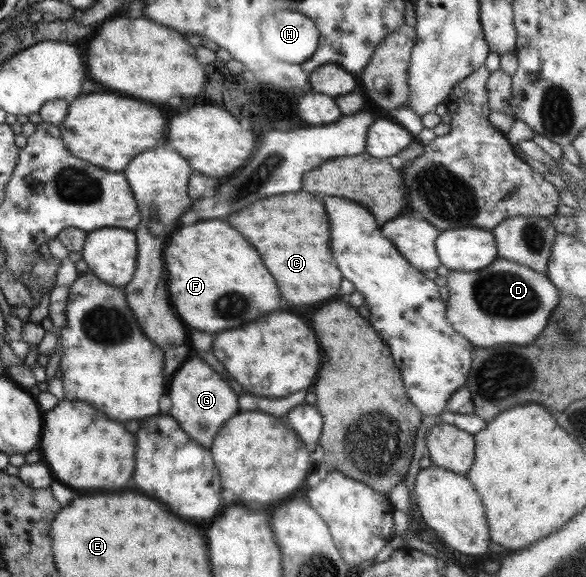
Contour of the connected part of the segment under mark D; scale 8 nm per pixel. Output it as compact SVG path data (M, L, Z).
M500 258L484 269L449 271L446 282L449 292L444 301L447 321L474 348L491 347L497 343L531 343L543 331L543 325L559 299L559 291L545 275Z

